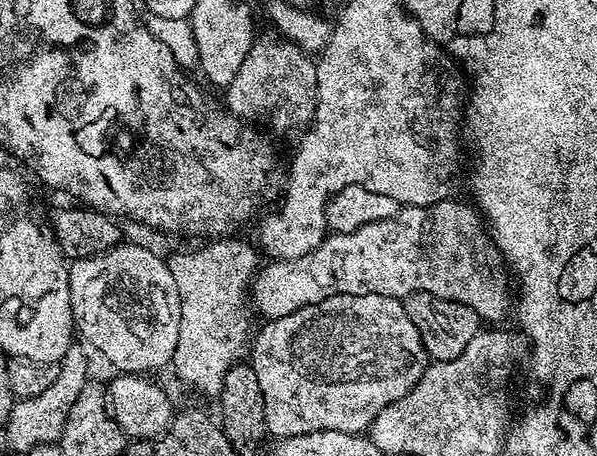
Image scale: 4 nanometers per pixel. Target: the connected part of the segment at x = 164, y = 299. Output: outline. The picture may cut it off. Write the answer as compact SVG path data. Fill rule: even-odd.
M119 242L95 256L76 259L69 268L71 309L78 335L83 335L109 363L123 374L147 374L150 368L170 365L181 326L181 302L171 265L151 248Z

